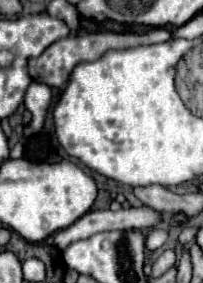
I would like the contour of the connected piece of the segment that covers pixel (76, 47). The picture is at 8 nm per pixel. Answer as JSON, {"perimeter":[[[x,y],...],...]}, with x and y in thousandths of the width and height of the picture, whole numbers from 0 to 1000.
{"perimeter":[[[739,102],[700,124],[670,117],[433,117],[433,124],[335,124],[315,138],[286,138],[276,152],[256,152],[197,201],[148,208],[138,223],[138,258],[158,265],[167,286],[246,300],[246,307],[315,307],[335,286],[345,251],[365,244],[374,223],[404,216],[473,216],[493,194],[512,194],[542,173],[631,173],[631,166],[670,166],[670,159],[739,159],[739,152],[808,152],[828,138],[847,138],[857,110],[828,102]]]}

